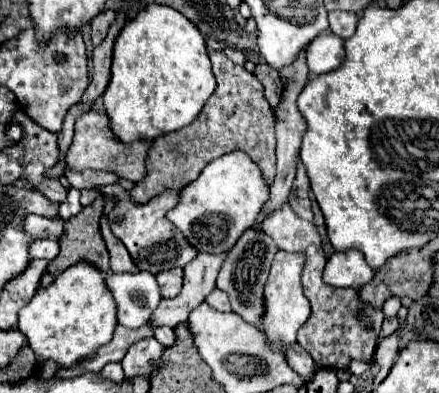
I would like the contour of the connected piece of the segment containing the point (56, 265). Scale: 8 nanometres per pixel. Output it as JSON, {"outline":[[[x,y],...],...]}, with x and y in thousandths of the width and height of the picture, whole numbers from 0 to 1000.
{"outline":[[[216,506],[216,517],[207,517],[203,527],[189,527],[171,552],[148,562],[144,598],[134,603],[139,644],[112,669],[112,679],[107,679],[107,690],[103,690],[98,710],[93,710],[98,730],[112,725],[134,695],[144,695],[153,679],[162,679],[175,664],[203,664],[221,684],[230,684],[235,695],[248,695],[248,644],[244,644],[244,628],[235,618],[230,588],[226,588],[226,557],[235,552],[235,527],[239,527],[239,506]]]}

